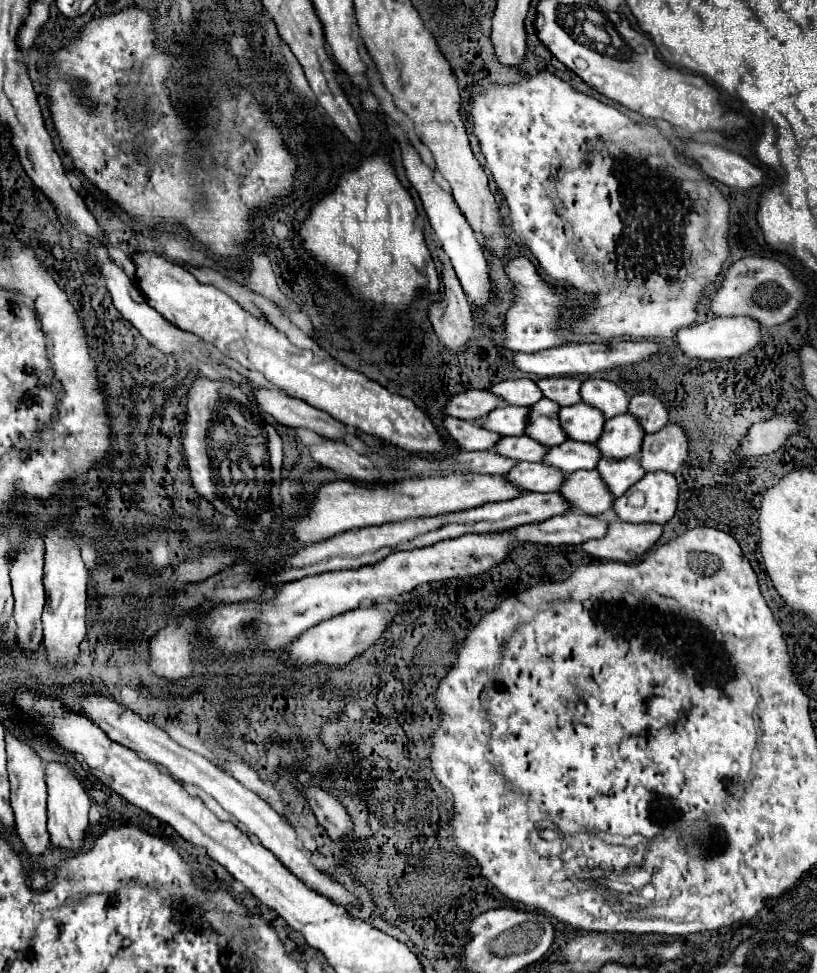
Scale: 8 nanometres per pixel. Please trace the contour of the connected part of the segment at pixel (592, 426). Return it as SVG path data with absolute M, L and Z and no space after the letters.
M575 404L559 410L559 422L569 440L595 444L603 432L605 418L597 408L589 408L589 404Z

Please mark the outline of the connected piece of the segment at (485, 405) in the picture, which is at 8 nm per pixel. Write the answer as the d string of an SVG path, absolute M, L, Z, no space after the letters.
M467 390L463 394L453 396L443 412L447 416L453 418L461 418L461 420L479 420L485 414L489 414L493 408L497 408L501 400L497 400L497 396L493 396L487 390Z

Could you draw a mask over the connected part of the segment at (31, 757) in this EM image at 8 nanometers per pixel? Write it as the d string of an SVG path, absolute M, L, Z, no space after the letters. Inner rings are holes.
M5 732L5 742L7 742L7 772L9 772L9 784L11 784L11 806L15 812L15 824L17 824L17 834L23 840L25 848L31 854L31 860L35 864L35 870L31 874L33 888L43 890L47 886L47 878L43 870L39 868L39 856L45 852L49 846L49 834L47 834L47 812L45 812L45 772L43 772L43 762L39 754L35 752L33 746L27 742L19 740L15 734Z

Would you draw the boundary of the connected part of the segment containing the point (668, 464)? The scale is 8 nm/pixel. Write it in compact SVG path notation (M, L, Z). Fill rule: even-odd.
M667 424L661 432L645 434L641 444L639 464L645 472L675 472L689 454L685 430L677 424Z

